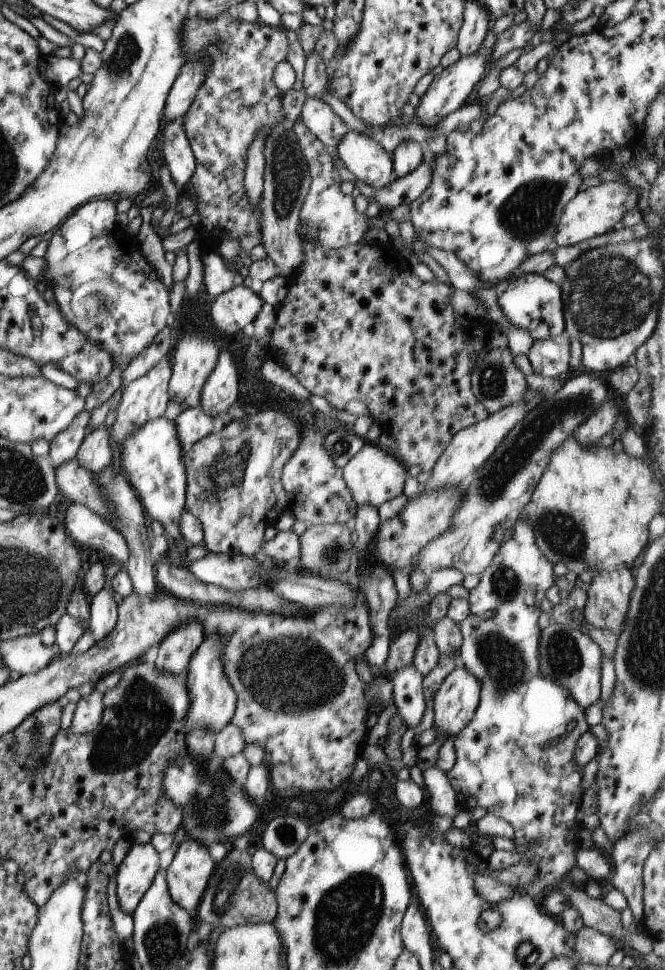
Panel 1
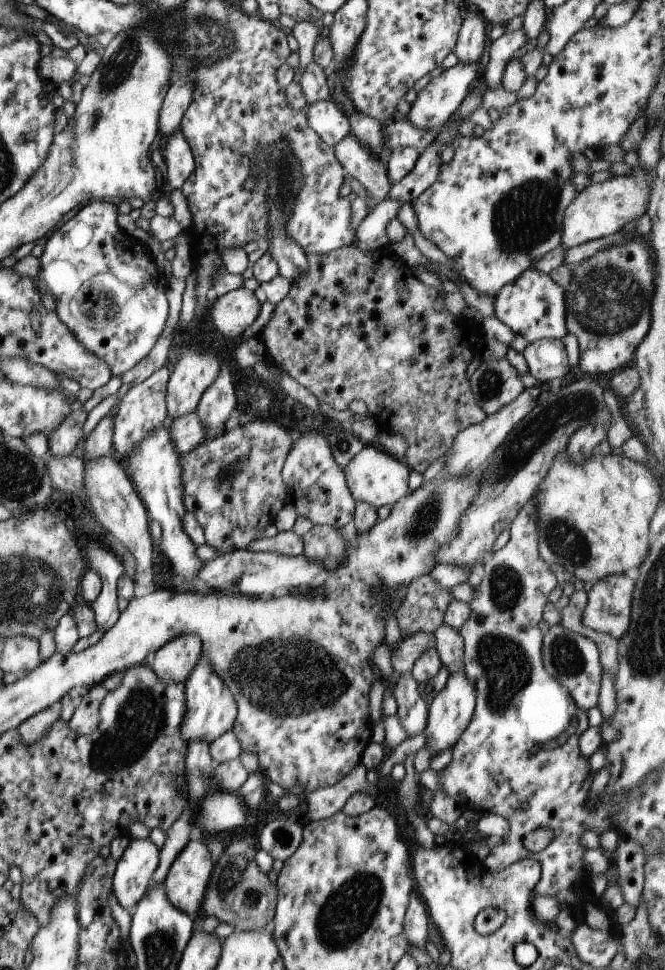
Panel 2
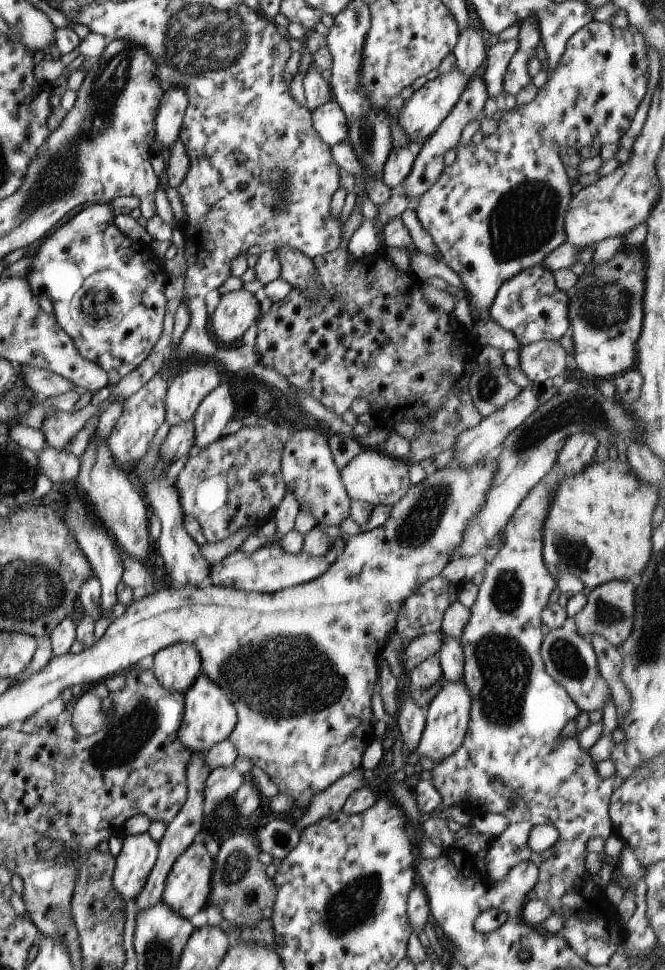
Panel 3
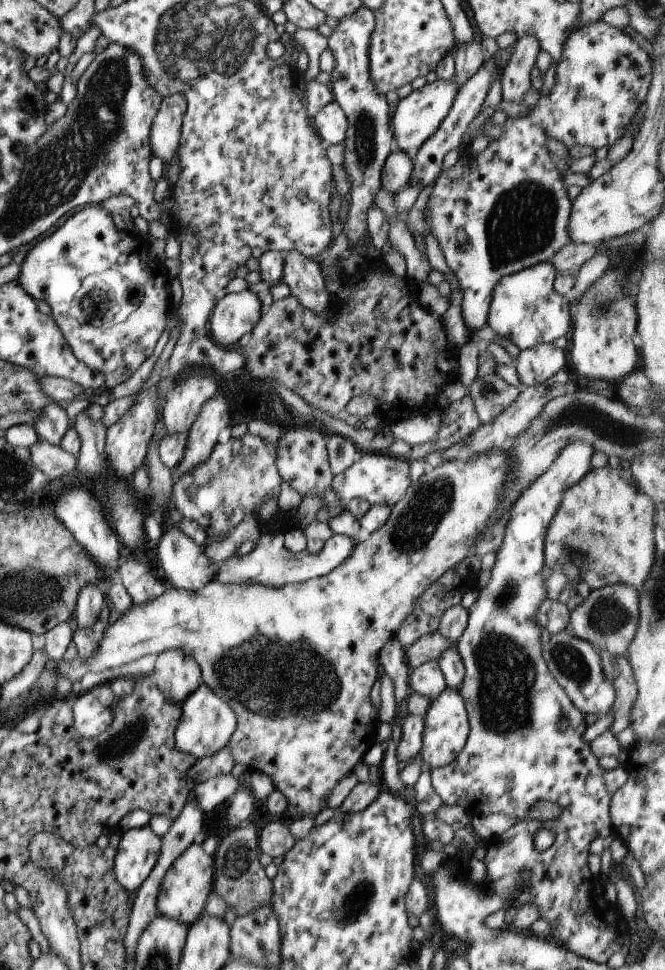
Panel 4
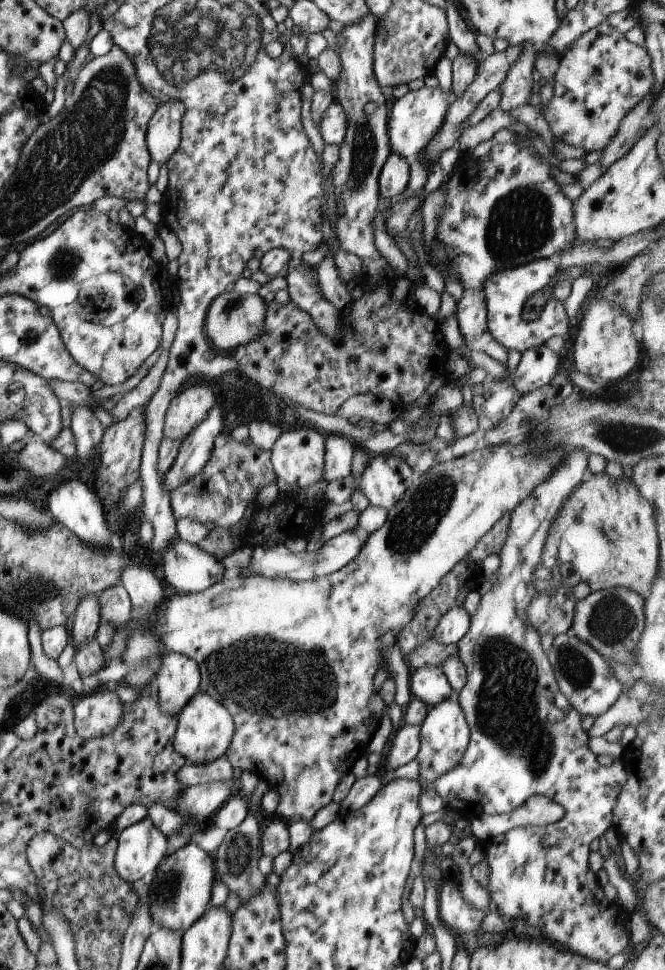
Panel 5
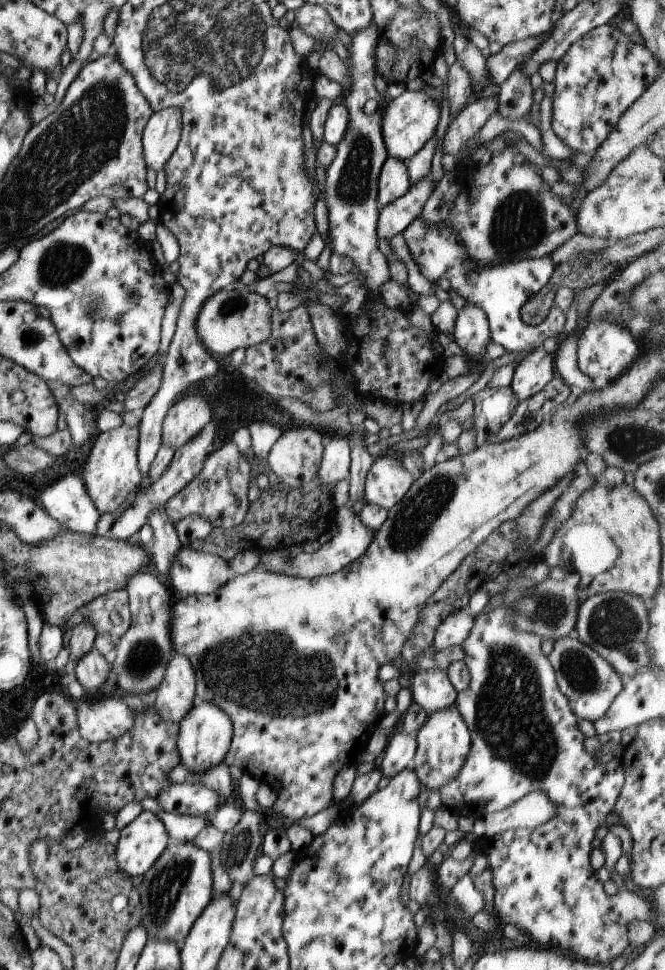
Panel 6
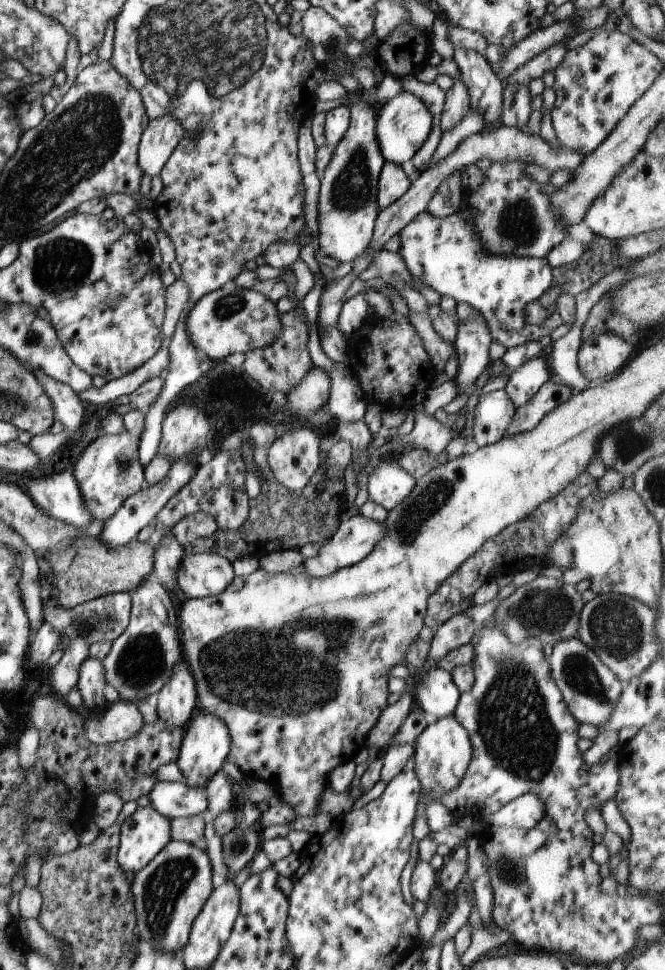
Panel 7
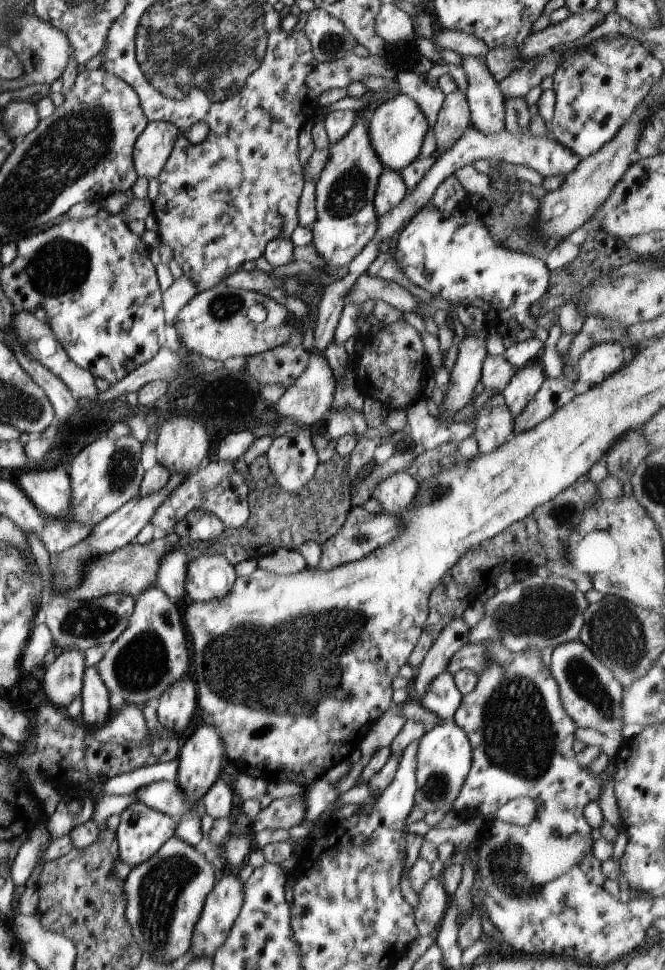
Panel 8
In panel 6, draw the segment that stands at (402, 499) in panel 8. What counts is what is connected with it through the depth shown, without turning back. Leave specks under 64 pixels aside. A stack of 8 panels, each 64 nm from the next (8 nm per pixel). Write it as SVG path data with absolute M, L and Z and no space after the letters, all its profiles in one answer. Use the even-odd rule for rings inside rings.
M380 454L366 475L365 500L390 512L404 498L414 481L400 459Z

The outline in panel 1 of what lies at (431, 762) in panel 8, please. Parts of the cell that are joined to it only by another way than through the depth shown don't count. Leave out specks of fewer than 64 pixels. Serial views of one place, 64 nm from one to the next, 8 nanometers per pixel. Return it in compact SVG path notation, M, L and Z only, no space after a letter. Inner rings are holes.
M465 666L450 671L434 694L436 739L448 740L472 720L480 702L480 682Z

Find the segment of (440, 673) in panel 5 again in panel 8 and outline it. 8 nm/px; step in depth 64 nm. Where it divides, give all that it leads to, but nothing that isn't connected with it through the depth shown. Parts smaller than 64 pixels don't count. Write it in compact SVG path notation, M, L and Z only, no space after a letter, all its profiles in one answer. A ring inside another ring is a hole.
M447 670L436 680L432 680L421 703L438 718L448 719L453 718L456 710L460 708L462 697L463 694L456 686L453 674Z

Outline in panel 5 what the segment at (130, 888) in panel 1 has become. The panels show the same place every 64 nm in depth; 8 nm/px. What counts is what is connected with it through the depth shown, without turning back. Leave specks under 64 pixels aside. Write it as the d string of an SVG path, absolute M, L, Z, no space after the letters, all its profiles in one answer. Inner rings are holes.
M146 816L125 828L117 839L115 868L129 884L152 877L167 854L167 837Z

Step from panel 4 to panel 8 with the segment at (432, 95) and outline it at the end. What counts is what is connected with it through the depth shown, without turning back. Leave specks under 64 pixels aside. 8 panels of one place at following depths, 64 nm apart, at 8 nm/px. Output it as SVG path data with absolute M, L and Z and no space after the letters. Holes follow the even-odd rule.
M398 94L394 98L384 99L384 102L376 108L372 118L368 120L368 136L370 144L380 158L382 166L394 172L400 172L414 160L417 160L424 137L429 131L426 116L422 114L420 106L413 98L405 94Z

